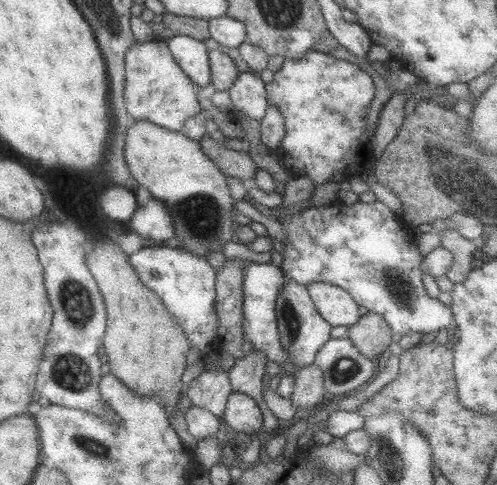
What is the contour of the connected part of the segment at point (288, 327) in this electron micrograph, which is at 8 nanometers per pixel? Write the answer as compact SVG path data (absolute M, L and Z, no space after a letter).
M284 274L284 279L286 279L284 288L278 294L275 304L277 326L283 350L287 353L287 358L292 360L294 370L298 372L300 368L314 363L322 346L331 339L330 330L332 330L332 325L320 316L320 312L318 312L318 308L313 302L307 286L298 284L296 280L288 278L286 274Z

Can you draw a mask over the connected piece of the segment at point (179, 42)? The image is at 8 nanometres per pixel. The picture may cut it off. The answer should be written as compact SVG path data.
M186 35L174 36L167 40L170 52L182 71L199 86L211 84L209 51L204 41Z

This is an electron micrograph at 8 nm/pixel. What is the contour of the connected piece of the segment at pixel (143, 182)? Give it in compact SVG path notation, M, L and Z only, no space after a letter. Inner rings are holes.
M133 120L126 136L124 154L129 171L137 185L148 188L151 196L162 202L170 212L170 217L174 220L175 245L196 256L207 258L208 252L220 252L222 246L234 238L232 218L236 200L230 195L227 176L204 153L200 142L191 140L179 132L165 130L152 122Z

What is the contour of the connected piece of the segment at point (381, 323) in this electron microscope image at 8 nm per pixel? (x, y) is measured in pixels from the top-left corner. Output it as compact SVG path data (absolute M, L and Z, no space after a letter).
M367 313L348 326L347 335L363 356L374 359L386 351L392 341L392 329L383 316Z

